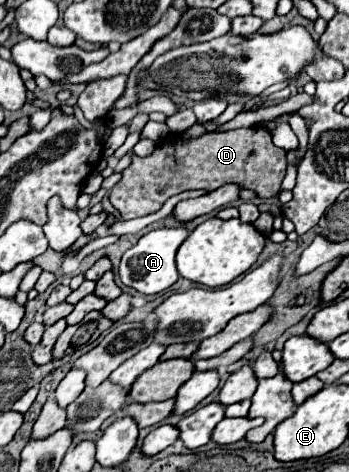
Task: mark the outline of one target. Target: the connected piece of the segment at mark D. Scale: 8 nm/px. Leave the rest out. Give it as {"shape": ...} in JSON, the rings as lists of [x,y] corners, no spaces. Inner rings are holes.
{"shape":[[[263,125],[203,133],[201,137],[193,137],[189,141],[183,141],[181,135],[171,135],[161,139],[151,155],[131,157],[131,165],[121,173],[119,183],[111,189],[109,201],[119,211],[121,219],[135,219],[159,211],[163,203],[177,193],[189,189],[215,191],[227,183],[235,183],[241,189],[251,189],[257,197],[267,199],[279,193],[285,171],[285,151],[273,145],[271,131]]]}

